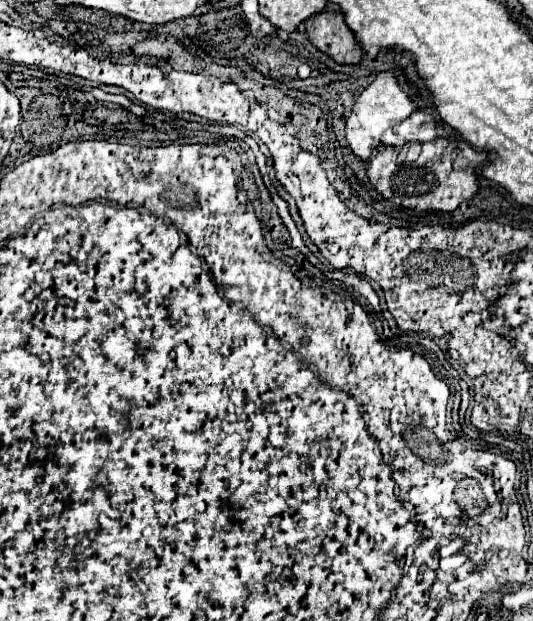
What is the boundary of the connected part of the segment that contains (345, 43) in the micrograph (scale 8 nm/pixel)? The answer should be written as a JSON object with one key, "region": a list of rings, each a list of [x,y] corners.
{"region":[[[320,12],[306,20],[308,40],[338,64],[360,64],[364,50],[356,44],[342,12]]]}

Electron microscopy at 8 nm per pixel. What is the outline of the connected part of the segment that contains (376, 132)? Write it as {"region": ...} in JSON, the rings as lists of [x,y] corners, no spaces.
{"region":[[[380,72],[376,74],[376,80],[358,96],[356,104],[352,106],[352,112],[346,120],[346,140],[348,140],[348,148],[350,152],[358,158],[358,160],[366,160],[366,156],[370,156],[372,146],[380,144],[380,136],[386,128],[400,124],[402,120],[406,120],[412,112],[416,110],[416,104],[400,90],[396,78],[392,72]]]}

